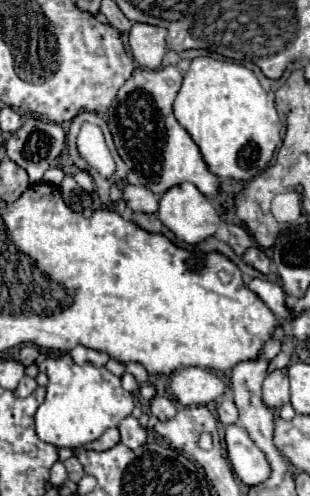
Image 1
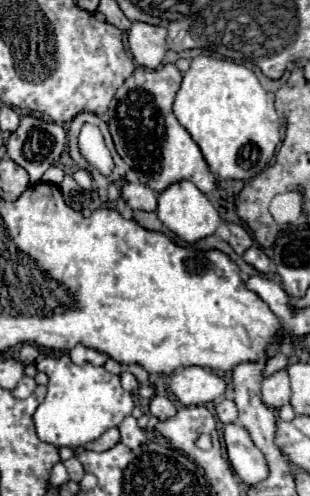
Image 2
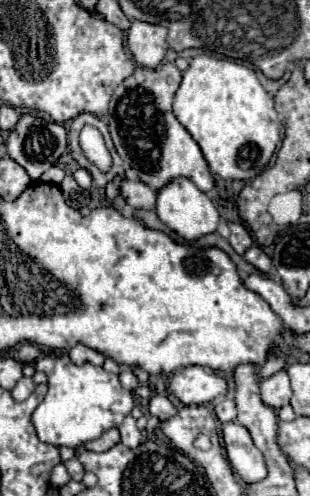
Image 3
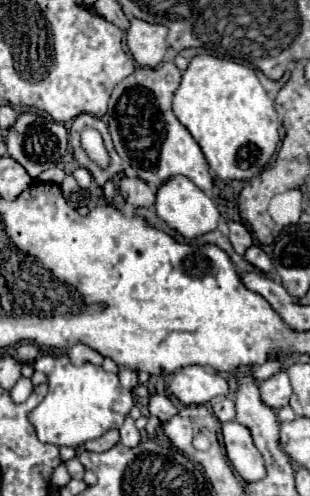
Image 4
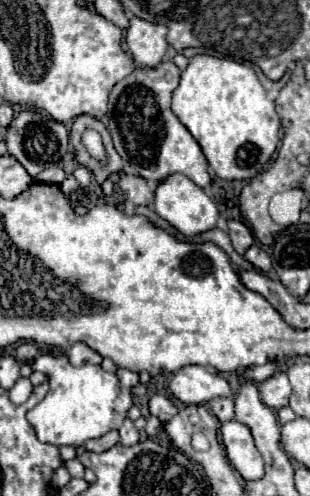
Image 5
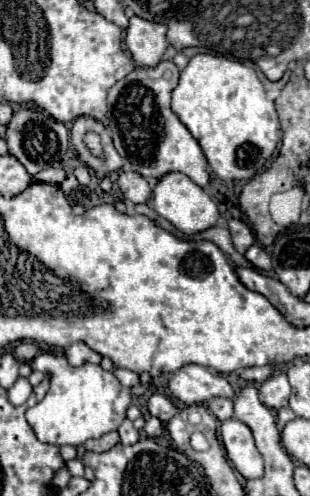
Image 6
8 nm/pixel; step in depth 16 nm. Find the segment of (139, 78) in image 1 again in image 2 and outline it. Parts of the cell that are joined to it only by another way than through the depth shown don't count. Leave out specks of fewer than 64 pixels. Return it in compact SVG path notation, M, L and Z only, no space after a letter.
M166 64L156 70L138 66L132 76L118 88L110 104L110 134L120 158L130 168L126 174L128 182L144 184L154 194L160 194L172 184L188 180L196 184L202 194L210 194L218 186L216 176L208 170L198 144L192 140L192 136L188 136L186 128L182 128L172 114L172 102L180 84L182 72L174 64Z

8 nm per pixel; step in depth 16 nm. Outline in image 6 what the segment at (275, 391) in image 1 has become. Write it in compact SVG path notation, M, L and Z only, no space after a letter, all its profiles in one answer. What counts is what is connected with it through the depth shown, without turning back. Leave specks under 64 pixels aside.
M280 370L276 374L272 374L268 380L264 380L260 384L260 400L274 410L280 410L284 406L288 406L288 398L290 398L290 384L286 374Z

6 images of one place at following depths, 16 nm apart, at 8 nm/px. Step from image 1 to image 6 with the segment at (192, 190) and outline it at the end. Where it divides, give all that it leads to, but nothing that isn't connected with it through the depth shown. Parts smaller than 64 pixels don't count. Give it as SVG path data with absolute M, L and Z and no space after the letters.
M172 172L172 174L164 176L164 180L160 180L160 184L156 184L152 194L154 194L152 208L162 218L166 218L172 226L182 230L186 236L192 236L192 234L198 234L198 232L204 232L204 230L216 226L216 220L218 220L216 204L198 184L192 184L192 180L188 180L188 176L184 176L180 172Z

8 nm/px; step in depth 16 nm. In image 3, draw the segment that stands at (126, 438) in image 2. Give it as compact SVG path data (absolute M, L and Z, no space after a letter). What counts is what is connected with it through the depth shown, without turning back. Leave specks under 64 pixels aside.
M126 416L118 430L122 436L122 444L128 448L138 448L144 442L144 434L142 434L142 430L138 430L136 420L132 416Z

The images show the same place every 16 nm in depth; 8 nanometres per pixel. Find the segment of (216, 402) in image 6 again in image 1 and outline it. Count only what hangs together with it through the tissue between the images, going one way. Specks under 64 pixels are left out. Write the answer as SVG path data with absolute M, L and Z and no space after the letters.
M232 400L218 402L218 418L222 424L238 424L236 404L232 404Z

